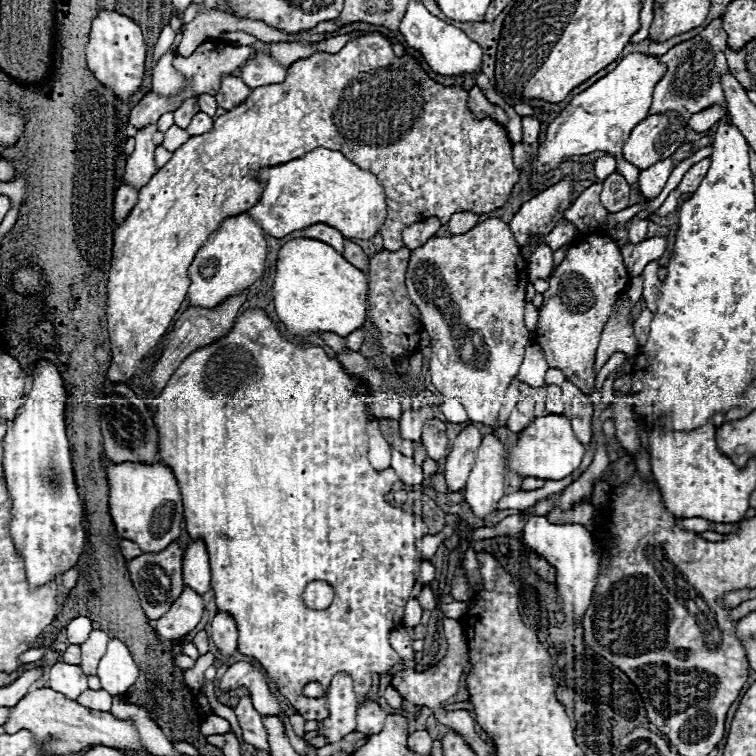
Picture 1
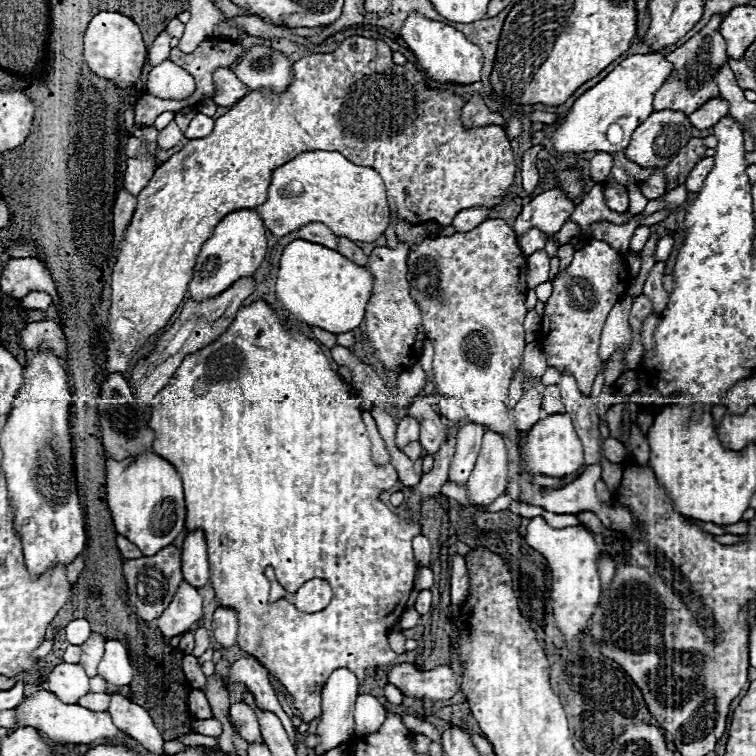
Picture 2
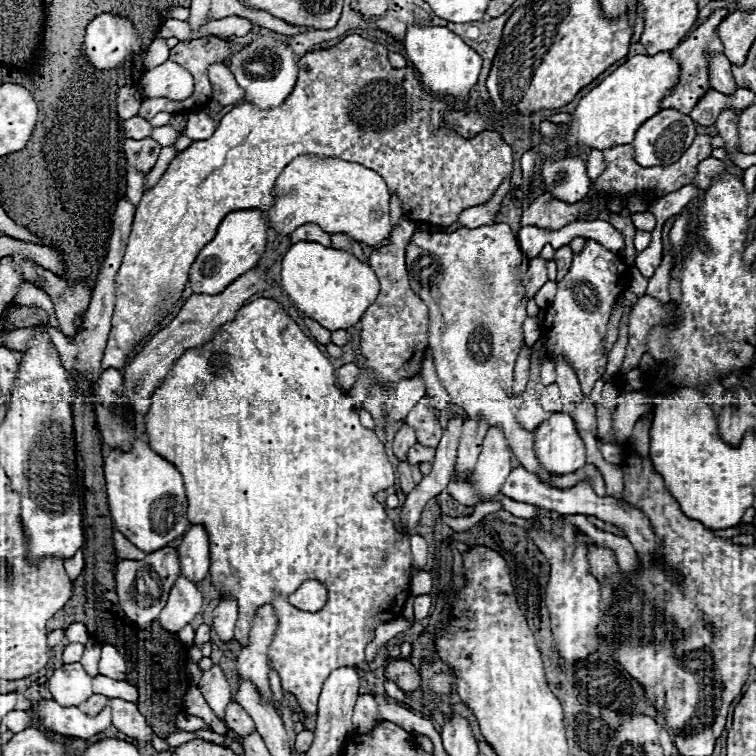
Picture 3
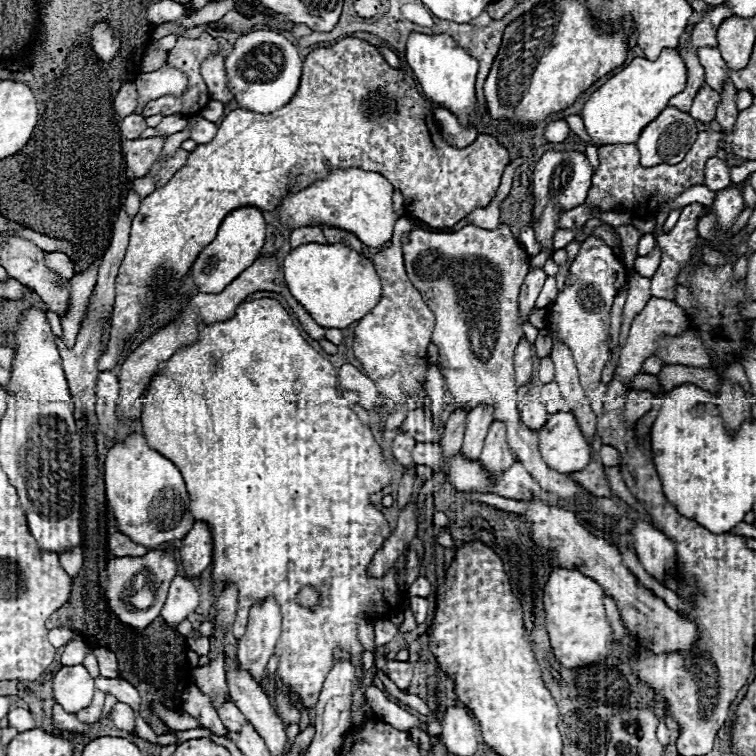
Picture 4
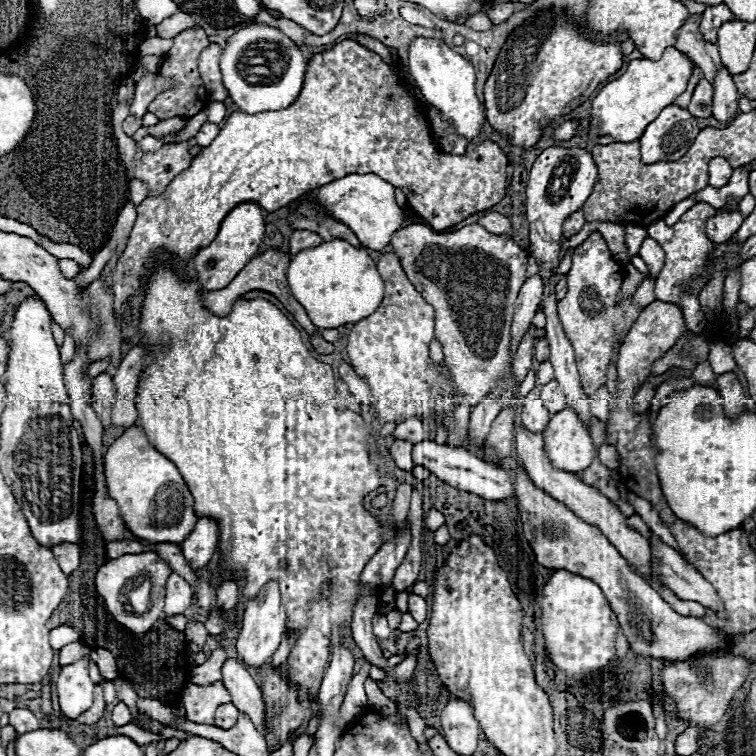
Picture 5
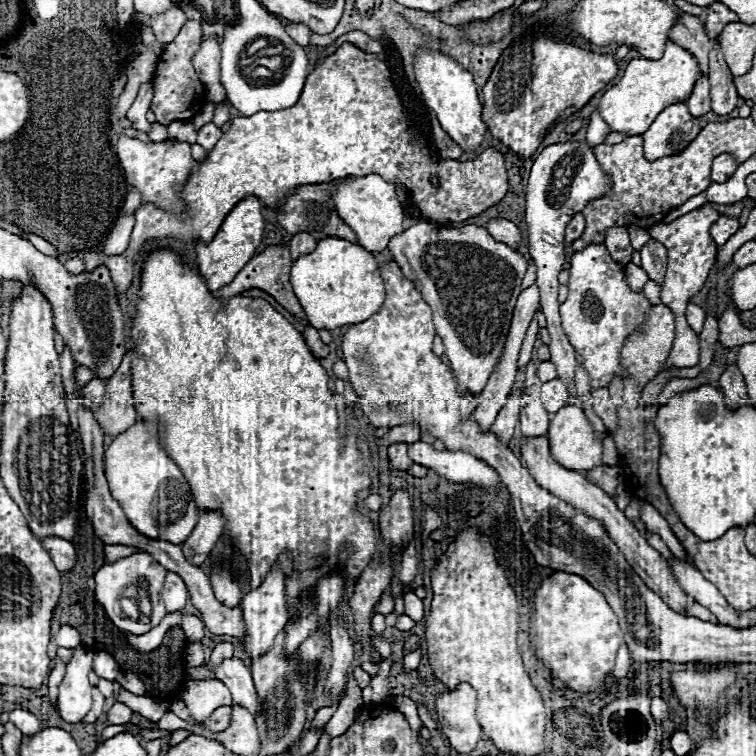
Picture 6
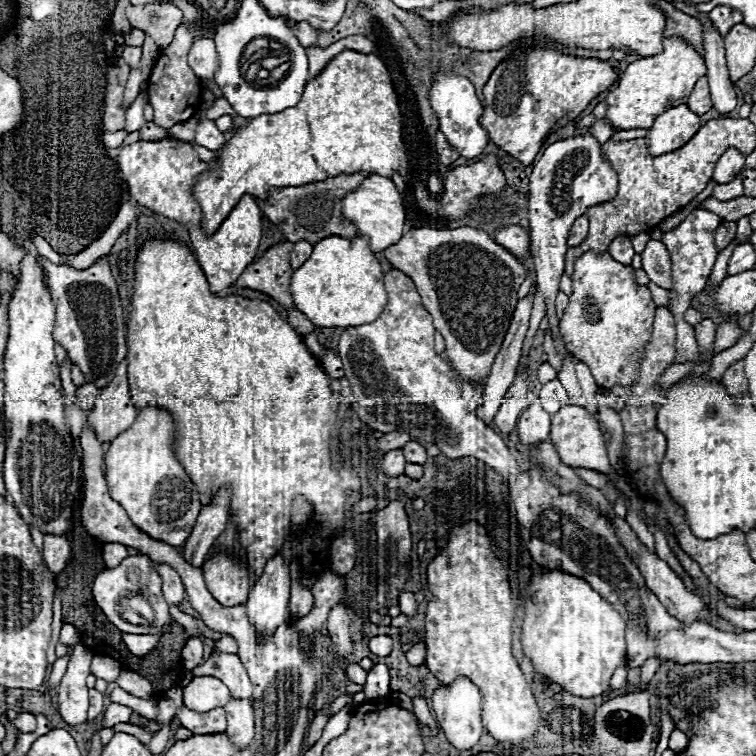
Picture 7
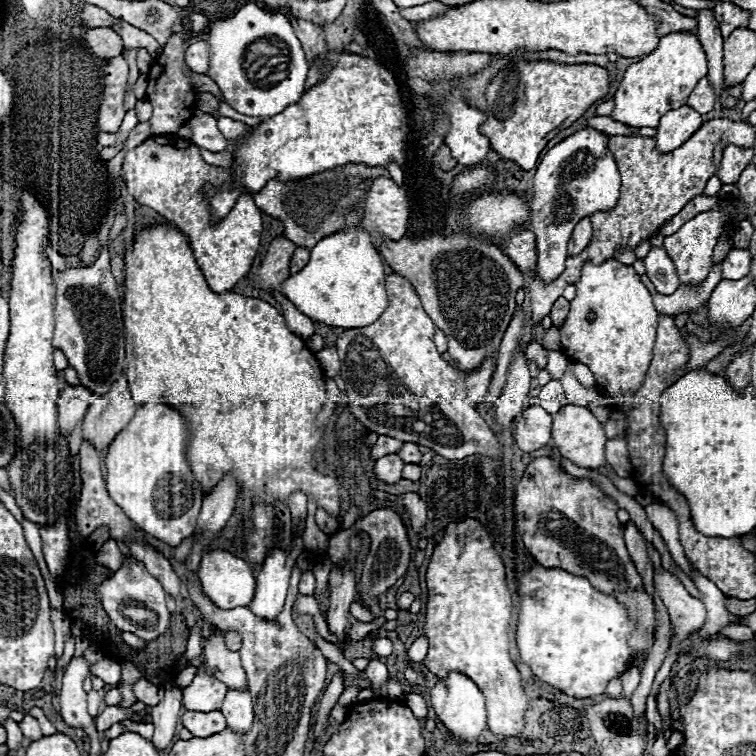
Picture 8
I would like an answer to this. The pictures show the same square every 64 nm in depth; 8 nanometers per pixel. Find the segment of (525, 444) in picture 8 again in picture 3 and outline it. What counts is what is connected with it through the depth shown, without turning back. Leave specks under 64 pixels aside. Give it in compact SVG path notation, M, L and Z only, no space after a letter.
M525 391L522 402L518 406L518 422L524 430L534 430L538 428L551 413L542 410L539 402L539 395L534 391Z

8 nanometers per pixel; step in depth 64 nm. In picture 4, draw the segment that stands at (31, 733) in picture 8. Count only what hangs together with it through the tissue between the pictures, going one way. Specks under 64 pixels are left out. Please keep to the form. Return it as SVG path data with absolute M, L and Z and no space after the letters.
M14 708L8 712L8 724L12 728L16 728L18 732L26 732L26 730L36 728L32 714L28 710L22 710L22 708Z

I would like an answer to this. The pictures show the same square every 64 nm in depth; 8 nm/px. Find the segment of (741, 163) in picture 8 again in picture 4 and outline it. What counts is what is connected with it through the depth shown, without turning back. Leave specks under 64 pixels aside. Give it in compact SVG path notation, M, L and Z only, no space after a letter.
M718 158L708 160L708 164L704 166L704 186L716 192L716 190L726 188L728 184L730 184L730 172L728 172L726 162Z

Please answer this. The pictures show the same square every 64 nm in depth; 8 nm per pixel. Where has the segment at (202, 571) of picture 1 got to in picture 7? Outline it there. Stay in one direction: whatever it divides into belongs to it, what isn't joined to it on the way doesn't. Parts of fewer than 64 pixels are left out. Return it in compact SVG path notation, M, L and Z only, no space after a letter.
M220 490L214 496L212 504L202 506L190 538L182 546L182 554L188 564L202 566L208 550L226 528L228 504L230 504L230 490Z

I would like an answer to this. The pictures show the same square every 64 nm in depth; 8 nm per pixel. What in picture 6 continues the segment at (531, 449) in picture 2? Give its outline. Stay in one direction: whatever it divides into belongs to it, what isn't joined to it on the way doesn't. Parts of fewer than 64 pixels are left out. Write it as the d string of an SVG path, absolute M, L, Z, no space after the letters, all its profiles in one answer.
M566 406L554 414L550 420L550 430L548 430L548 440L550 440L550 452L554 460L568 470L590 470L594 466L602 464L602 442L596 438L588 418L584 416L582 408L576 406Z

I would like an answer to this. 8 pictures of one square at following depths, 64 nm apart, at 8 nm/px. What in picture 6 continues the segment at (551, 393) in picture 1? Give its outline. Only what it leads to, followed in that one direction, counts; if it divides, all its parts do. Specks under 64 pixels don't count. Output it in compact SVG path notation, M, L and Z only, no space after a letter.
M550 380L550 382L546 382L542 386L540 400L542 400L542 406L548 412L558 412L560 408L568 406L568 390L566 390L564 382L562 380Z

